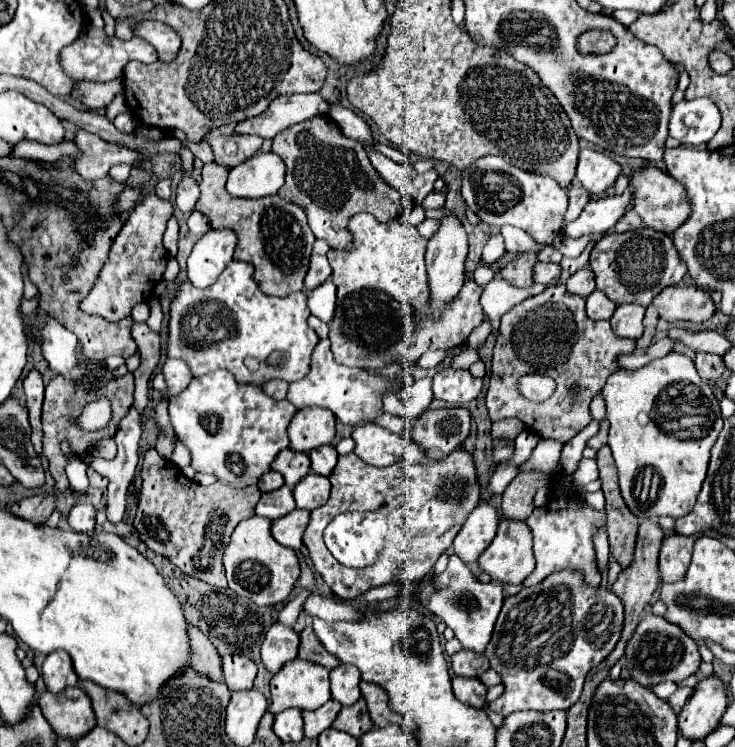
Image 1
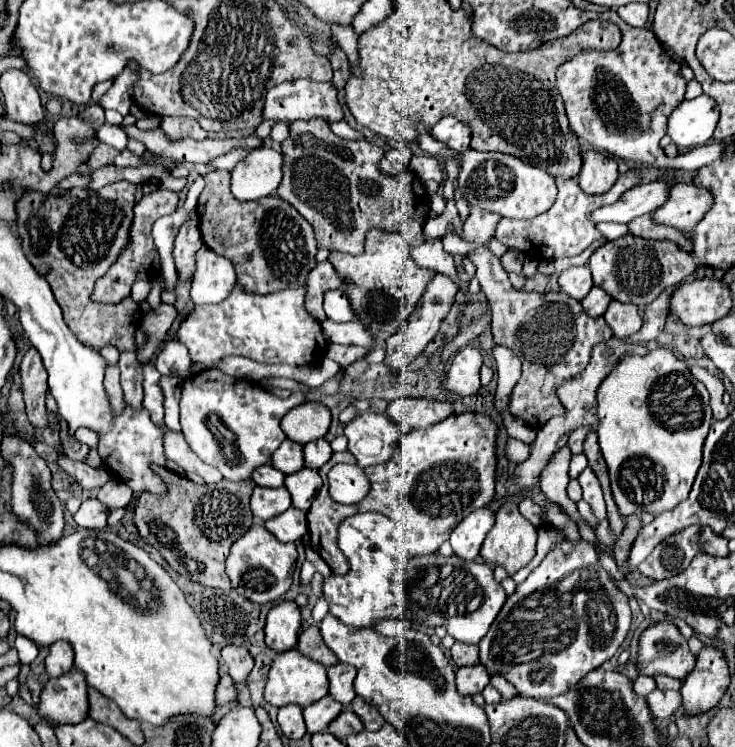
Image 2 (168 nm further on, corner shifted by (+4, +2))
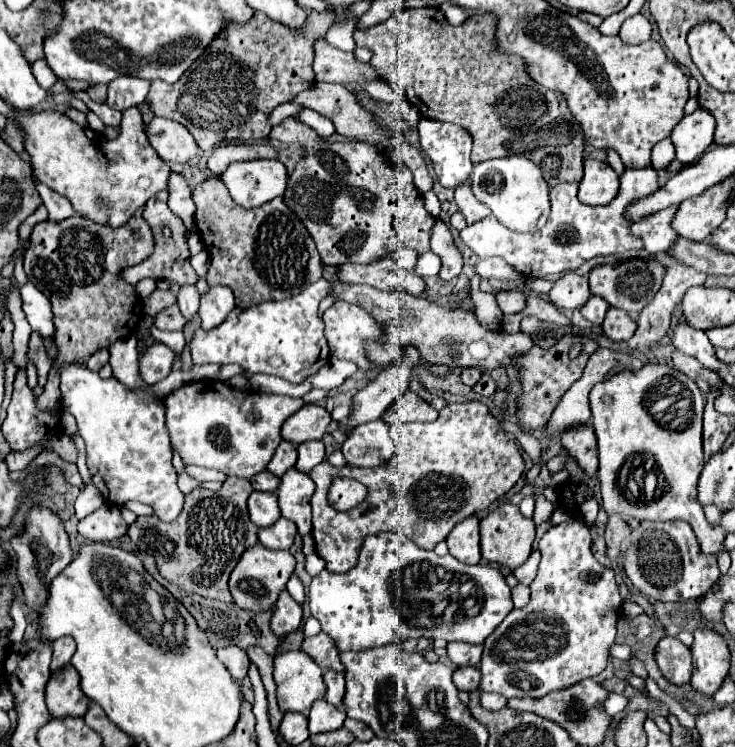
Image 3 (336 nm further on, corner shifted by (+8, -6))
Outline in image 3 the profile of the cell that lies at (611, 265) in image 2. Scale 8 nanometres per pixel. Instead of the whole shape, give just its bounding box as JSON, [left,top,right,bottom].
[580,258,666,326]

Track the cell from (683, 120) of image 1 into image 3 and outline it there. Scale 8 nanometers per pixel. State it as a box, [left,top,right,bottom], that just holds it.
[670,108,714,164]

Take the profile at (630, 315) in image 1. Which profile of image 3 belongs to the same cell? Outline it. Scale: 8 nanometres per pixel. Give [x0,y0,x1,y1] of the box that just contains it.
[602,308,636,342]

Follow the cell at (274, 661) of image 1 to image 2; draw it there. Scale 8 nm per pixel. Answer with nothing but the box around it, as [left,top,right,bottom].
[266,602,300,652]

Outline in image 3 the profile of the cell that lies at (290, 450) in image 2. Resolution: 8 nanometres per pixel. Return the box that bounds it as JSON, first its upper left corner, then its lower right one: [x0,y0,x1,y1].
[268,440,296,476]

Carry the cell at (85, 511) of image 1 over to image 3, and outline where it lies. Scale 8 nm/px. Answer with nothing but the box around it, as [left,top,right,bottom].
[78,504,128,542]

